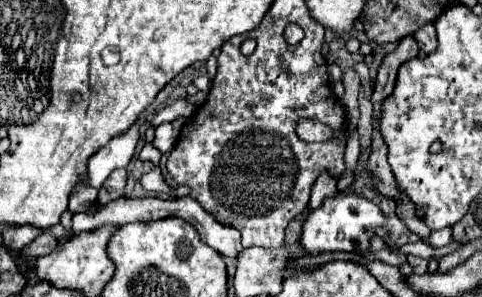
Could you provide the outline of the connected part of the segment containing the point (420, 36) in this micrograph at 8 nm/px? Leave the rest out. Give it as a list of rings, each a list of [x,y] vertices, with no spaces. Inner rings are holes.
[[[429,23],[425,25],[425,29],[419,29],[417,33],[413,33],[413,37],[417,39],[419,43],[419,49],[423,53],[433,53],[433,49],[437,49],[437,33],[435,33],[435,25]]]

